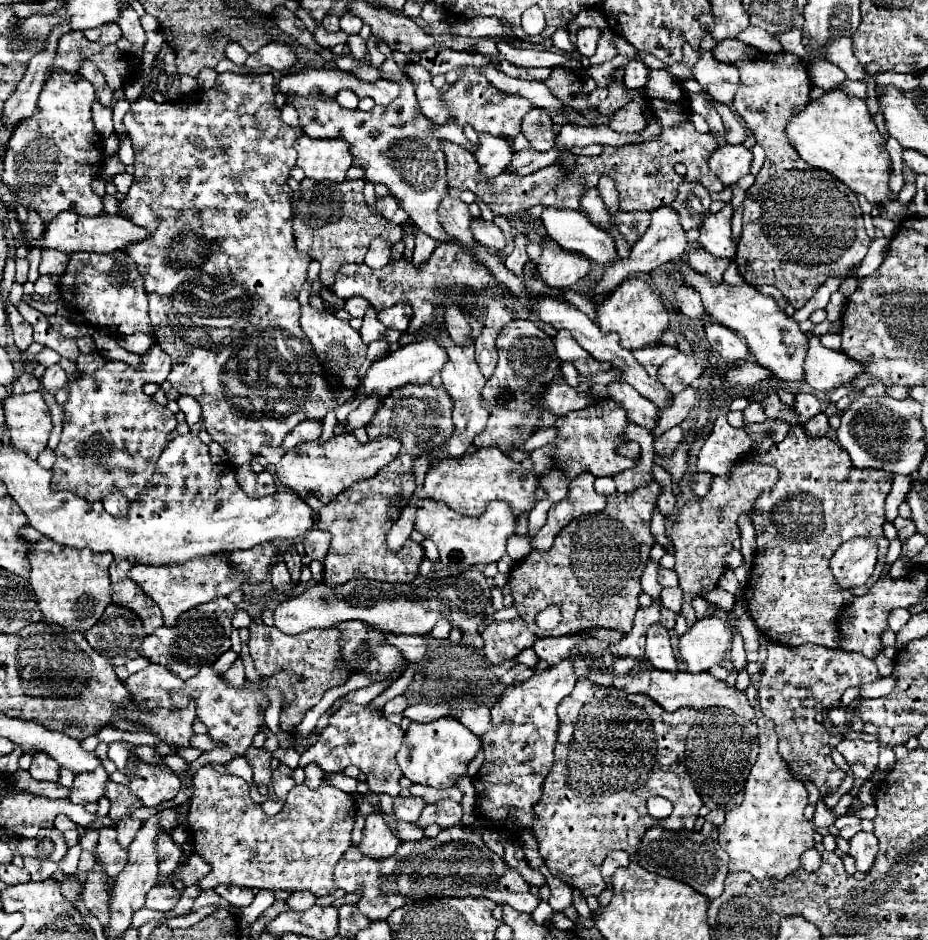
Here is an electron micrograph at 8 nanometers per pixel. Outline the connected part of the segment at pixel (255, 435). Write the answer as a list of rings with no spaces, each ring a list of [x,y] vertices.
[[[222,73],[216,79],[216,85],[208,91],[200,91],[196,95],[196,101],[180,101],[180,103],[162,103],[158,105],[152,99],[138,99],[132,101],[130,111],[124,117],[124,125],[132,139],[132,149],[136,153],[136,173],[134,183],[126,195],[126,199],[120,201],[124,217],[130,217],[136,225],[150,229],[152,237],[146,241],[140,241],[138,245],[130,245],[128,255],[136,261],[140,275],[144,277],[144,289],[150,301],[150,321],[154,327],[154,337],[164,353],[172,359],[172,371],[168,375],[168,383],[182,395],[194,397],[202,407],[202,421],[208,429],[210,437],[222,445],[226,455],[232,459],[234,465],[246,465],[252,461],[252,457],[260,455],[262,447],[280,447],[284,437],[302,421],[316,419],[322,421],[324,415],[332,409],[336,409],[342,403],[348,403],[356,399],[358,393],[364,393],[364,397],[370,397],[372,393],[378,397],[386,397],[392,389],[404,385],[404,383],[428,383],[432,375],[442,371],[442,365],[446,361],[446,351],[434,341],[424,339],[418,343],[402,345],[398,351],[388,353],[384,359],[374,361],[366,375],[362,377],[360,385],[350,389],[342,383],[334,383],[326,379],[326,371],[310,343],[310,339],[304,335],[300,327],[300,303],[298,303],[298,291],[302,283],[306,281],[310,257],[306,253],[300,253],[294,245],[294,233],[292,233],[292,205],[290,205],[290,193],[288,177],[290,169],[296,165],[296,151],[294,141],[302,135],[302,127],[288,127],[280,119],[280,111],[274,107],[274,91],[272,91],[272,75],[260,73],[260,75],[238,75],[238,73]]]

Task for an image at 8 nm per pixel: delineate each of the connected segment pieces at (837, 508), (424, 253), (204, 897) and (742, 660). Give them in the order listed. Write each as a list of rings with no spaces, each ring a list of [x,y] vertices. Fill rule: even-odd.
[[[790,427],[784,441],[776,443],[768,453],[750,453],[750,461],[766,463],[778,469],[778,483],[770,491],[762,491],[752,513],[752,525],[756,531],[756,553],[750,569],[750,579],[744,589],[744,597],[750,605],[750,615],[764,633],[764,637],[778,645],[800,647],[804,643],[816,643],[836,649],[838,633],[834,633],[834,613],[856,595],[866,595],[868,589],[878,581],[884,567],[884,555],[888,551],[888,539],[884,537],[884,499],[890,493],[892,475],[884,470],[858,469],[852,465],[846,449],[828,437],[808,437],[804,427]],[[852,537],[872,537],[878,541],[878,563],[874,575],[866,585],[850,591],[840,591],[828,561],[832,553]]]
[[[414,227],[414,243],[416,243],[416,247],[414,247],[414,265],[418,267],[418,265],[422,265],[422,263],[426,263],[428,261],[428,257],[432,255],[432,251],[436,249],[436,241],[434,239],[430,239],[430,237],[426,237],[426,233],[422,233],[418,227]]]
[[[206,891],[206,893],[202,893],[198,899],[196,899],[196,903],[194,903],[194,909],[198,909],[198,907],[204,907],[204,905],[218,905],[218,907],[230,907],[220,895],[216,895],[214,891]]]
[[[736,633],[734,641],[732,641],[732,651],[730,651],[730,661],[734,665],[734,671],[742,671],[746,665],[746,653],[744,653],[744,641],[742,635]]]

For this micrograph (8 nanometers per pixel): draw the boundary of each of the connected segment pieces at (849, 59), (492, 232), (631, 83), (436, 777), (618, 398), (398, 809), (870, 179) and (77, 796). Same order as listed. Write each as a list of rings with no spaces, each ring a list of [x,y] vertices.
[[[838,37],[838,39],[828,41],[820,49],[820,55],[830,59],[834,65],[838,65],[846,73],[848,79],[862,79],[868,85],[868,89],[876,87],[874,77],[868,75],[862,65],[858,65],[858,59],[852,53],[852,39],[850,37]]]
[[[472,219],[470,231],[474,233],[476,241],[480,241],[480,243],[484,243],[488,247],[494,247],[496,251],[504,251],[504,247],[506,247],[504,233],[494,223],[488,223],[484,219]]]
[[[632,59],[624,67],[624,85],[628,89],[642,89],[642,87],[646,87],[648,77],[650,77],[650,69],[642,61]]]
[[[442,717],[432,723],[412,723],[406,731],[406,737],[402,741],[402,747],[396,755],[398,765],[402,767],[404,777],[408,777],[412,783],[446,789],[454,787],[460,777],[466,775],[468,763],[478,755],[482,747],[480,737],[476,737],[470,729],[466,729],[462,723],[458,723],[452,717]]]
[[[614,385],[614,389],[610,389],[610,399],[626,409],[630,423],[636,423],[636,425],[642,425],[642,427],[654,431],[660,411],[650,399],[642,397],[634,387]]]
[[[396,797],[394,799],[394,815],[398,821],[414,823],[424,809],[424,801],[420,797]]]
[[[840,89],[826,91],[820,99],[810,101],[792,115],[786,125],[786,137],[810,169],[832,173],[854,193],[866,195],[872,205],[886,205],[892,201],[888,189],[892,161],[886,151],[886,141],[878,133],[862,99],[850,97]]]
[[[102,765],[94,773],[78,773],[74,777],[74,785],[70,789],[68,801],[80,803],[80,805],[94,803],[94,801],[98,801],[98,797],[104,795],[106,783],[108,783],[108,773]]]

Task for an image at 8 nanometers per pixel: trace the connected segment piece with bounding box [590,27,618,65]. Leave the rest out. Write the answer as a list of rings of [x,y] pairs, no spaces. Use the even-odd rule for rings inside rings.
[[[604,27],[600,31],[600,39],[598,39],[598,49],[596,53],[590,57],[590,63],[592,65],[600,65],[600,63],[606,63],[610,59],[614,59],[618,55],[618,49],[612,45],[614,43],[614,37],[612,37],[612,29],[610,27]]]

